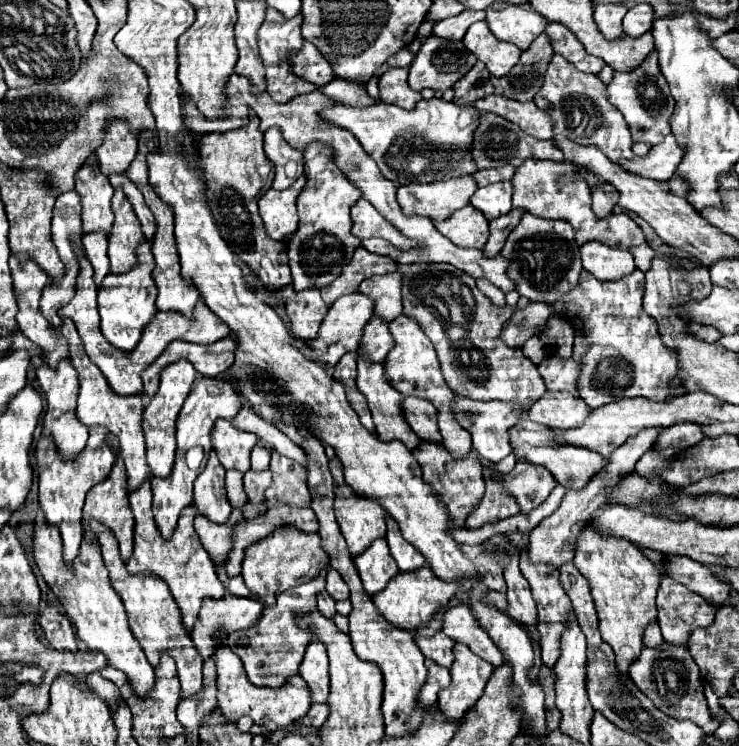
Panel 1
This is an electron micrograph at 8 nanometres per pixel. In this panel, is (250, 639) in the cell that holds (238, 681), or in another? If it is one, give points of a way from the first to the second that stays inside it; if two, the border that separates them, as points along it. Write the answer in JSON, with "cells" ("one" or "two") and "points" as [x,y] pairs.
{"cells":"two","points":[[223,642],[242,660],[250,683],[256,687],[279,689],[282,688],[282,685],[286,684],[286,681],[293,679],[299,674]]}

